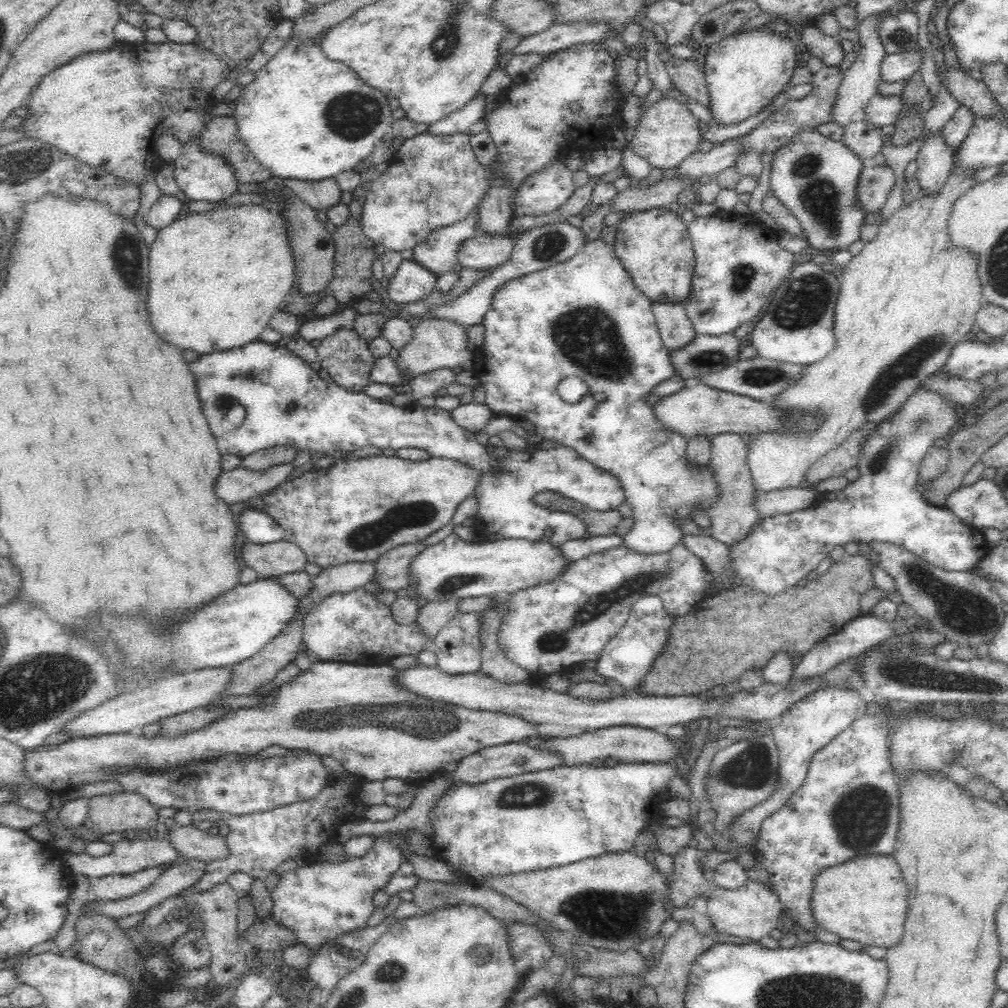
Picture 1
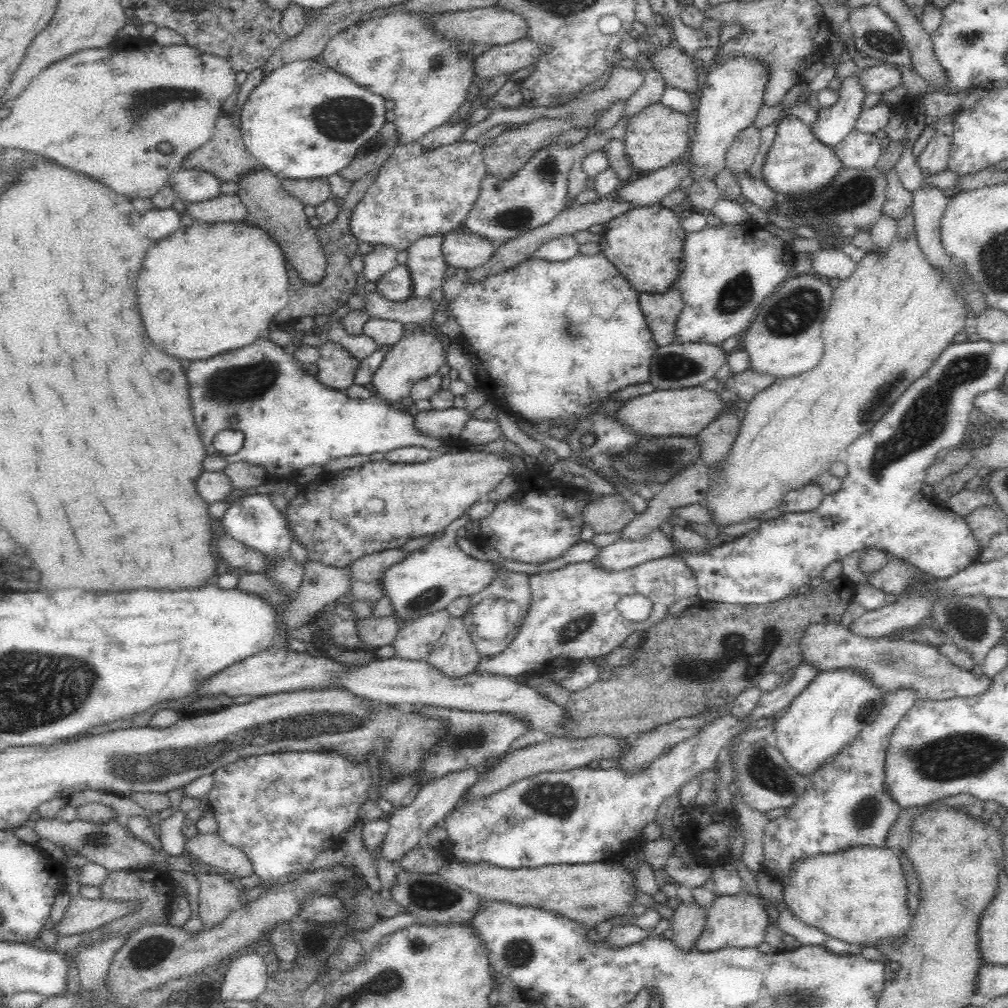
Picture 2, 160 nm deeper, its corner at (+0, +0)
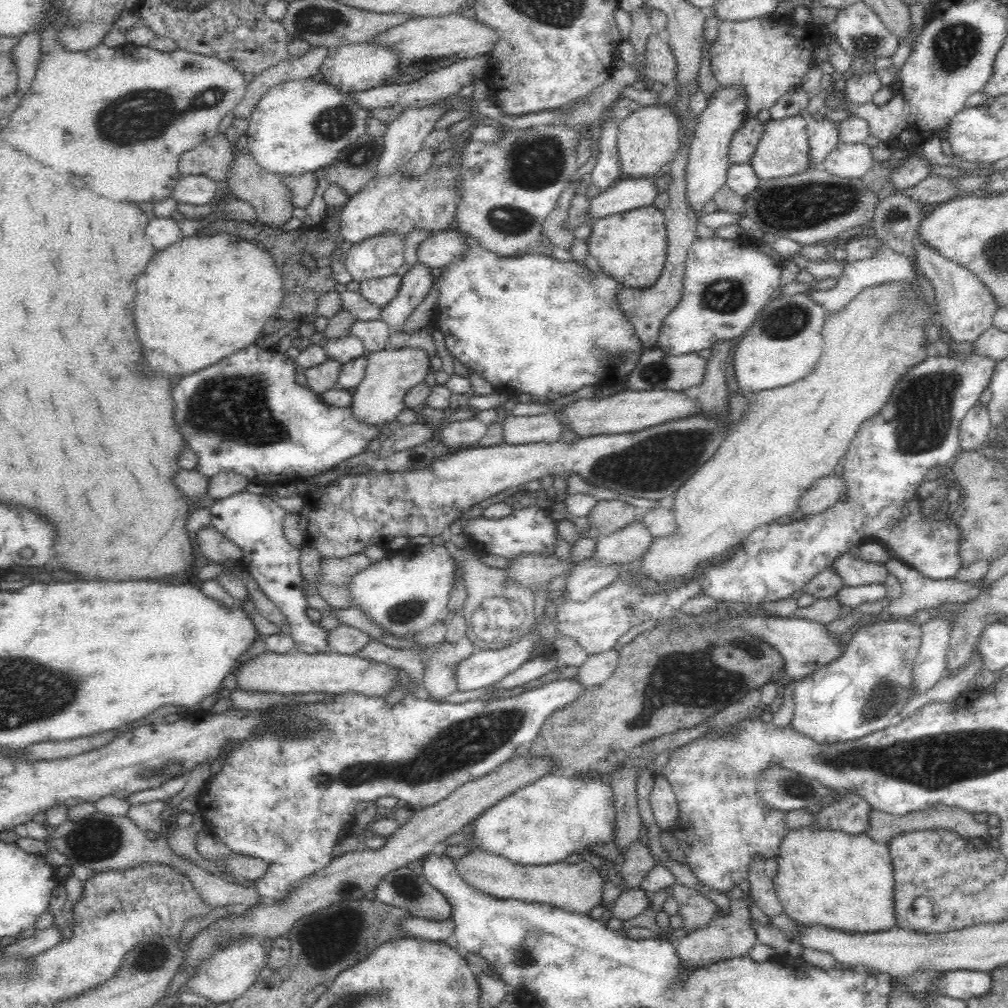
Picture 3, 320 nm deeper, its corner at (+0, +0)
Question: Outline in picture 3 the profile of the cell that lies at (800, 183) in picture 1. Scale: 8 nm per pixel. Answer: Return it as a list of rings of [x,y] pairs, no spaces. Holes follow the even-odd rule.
[[[798,114],[783,119],[769,119],[749,163],[759,179],[781,179],[811,168],[806,119]]]

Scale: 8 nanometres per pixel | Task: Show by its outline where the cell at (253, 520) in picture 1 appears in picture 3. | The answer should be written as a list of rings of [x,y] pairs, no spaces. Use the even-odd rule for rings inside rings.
[[[246,490],[228,498],[216,499],[209,510],[211,525],[242,549],[241,560],[246,564],[246,570],[254,577],[260,590],[286,616],[288,634],[294,639],[295,646],[306,654],[330,652],[327,631],[306,615],[307,602],[302,588],[304,578],[299,549],[291,546],[283,531],[283,518],[287,512],[270,497]]]

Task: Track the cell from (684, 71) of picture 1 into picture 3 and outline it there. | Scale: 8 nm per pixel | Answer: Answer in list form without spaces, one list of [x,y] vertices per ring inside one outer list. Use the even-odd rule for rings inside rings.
[[[657,32],[648,35],[643,67],[643,76],[649,84],[652,82],[662,82],[666,85],[672,81],[676,81],[676,61],[672,49],[668,43],[664,43],[658,37]]]

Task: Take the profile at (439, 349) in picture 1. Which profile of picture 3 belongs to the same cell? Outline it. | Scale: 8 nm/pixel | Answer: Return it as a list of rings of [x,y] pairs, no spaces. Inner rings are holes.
[[[400,348],[400,349],[385,349],[382,351],[372,352],[367,354],[368,360],[365,368],[364,378],[355,386],[352,395],[352,402],[349,405],[352,407],[352,415],[360,421],[367,424],[382,424],[391,423],[397,420],[397,416],[406,408],[404,405],[404,397],[406,393],[416,384],[424,381],[424,378],[432,370],[430,366],[429,353],[424,353],[420,349]]]

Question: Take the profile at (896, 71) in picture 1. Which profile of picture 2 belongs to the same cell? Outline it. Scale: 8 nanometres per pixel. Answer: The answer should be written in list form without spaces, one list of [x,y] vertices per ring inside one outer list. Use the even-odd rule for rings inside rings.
[[[882,64],[858,70],[856,74],[865,94],[886,93],[895,87],[900,88],[901,74],[895,65]]]

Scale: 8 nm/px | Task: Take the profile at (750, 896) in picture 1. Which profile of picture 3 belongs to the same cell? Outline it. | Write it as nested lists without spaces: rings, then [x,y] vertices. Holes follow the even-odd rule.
[[[745,898],[731,901],[730,910],[726,914],[719,913],[706,926],[693,930],[674,942],[679,959],[689,968],[704,968],[718,960],[744,956],[757,940],[754,929],[750,927],[750,918],[749,903]]]

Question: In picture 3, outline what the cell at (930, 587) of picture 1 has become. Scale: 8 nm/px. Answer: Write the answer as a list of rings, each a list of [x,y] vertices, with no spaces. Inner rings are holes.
[[[849,553],[834,559],[830,566],[846,586],[884,583],[888,574],[884,564],[868,562]]]

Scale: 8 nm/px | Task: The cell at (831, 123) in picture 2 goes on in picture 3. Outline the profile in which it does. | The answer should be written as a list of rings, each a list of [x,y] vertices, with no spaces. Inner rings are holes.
[[[803,113],[806,119],[811,168],[821,167],[823,160],[839,145],[837,124],[826,117],[817,121],[809,113]]]

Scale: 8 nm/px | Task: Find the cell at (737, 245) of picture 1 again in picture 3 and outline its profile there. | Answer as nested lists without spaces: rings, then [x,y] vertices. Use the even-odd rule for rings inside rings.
[[[740,234],[735,239],[722,239],[720,237],[714,236],[712,238],[700,238],[697,237],[693,240],[690,248],[688,249],[685,263],[685,272],[683,279],[683,292],[682,292],[682,300],[678,302],[678,306],[674,308],[664,321],[662,321],[662,326],[660,328],[660,334],[658,336],[658,344],[657,348],[662,349],[662,352],[668,355],[684,355],[691,353],[698,353],[704,349],[711,349],[714,344],[718,344],[718,342],[724,342],[732,339],[736,339],[738,337],[742,337],[754,324],[754,320],[757,319],[757,315],[762,311],[762,308],[766,307],[766,304],[769,304],[770,300],[777,295],[778,291],[781,288],[781,271],[784,267],[784,261],[773,261],[770,258],[770,255],[766,253],[762,253],[758,247],[756,247],[756,243],[758,240],[746,235]]]

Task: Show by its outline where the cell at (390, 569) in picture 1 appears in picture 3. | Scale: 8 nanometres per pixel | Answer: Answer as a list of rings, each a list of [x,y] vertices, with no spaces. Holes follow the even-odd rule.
[[[363,553],[346,556],[341,559],[324,557],[321,560],[321,571],[317,582],[317,594],[332,609],[349,608],[353,600],[349,595],[349,580],[361,570],[368,568],[372,561]]]

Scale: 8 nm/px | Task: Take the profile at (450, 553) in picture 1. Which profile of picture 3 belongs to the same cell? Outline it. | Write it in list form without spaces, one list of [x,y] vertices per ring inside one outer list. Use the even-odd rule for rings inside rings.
[[[406,545],[400,551],[389,551],[380,560],[370,564],[368,568],[357,572],[349,580],[349,595],[353,600],[355,608],[361,608],[364,614],[370,616],[385,633],[397,638],[414,636],[436,620],[446,618],[446,606],[449,601],[449,594],[452,590],[452,583],[455,581],[456,561],[443,545]]]

